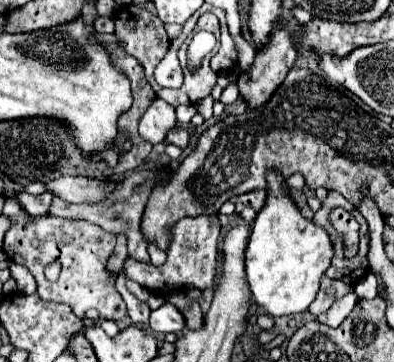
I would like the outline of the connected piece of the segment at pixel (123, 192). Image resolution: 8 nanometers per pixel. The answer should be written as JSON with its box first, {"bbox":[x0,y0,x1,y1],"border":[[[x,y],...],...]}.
{"bbox":[47,171,159,262],"border":[[[131,171],[127,173],[123,179],[119,179],[117,183],[117,191],[109,197],[109,201],[97,203],[97,205],[71,205],[67,201],[63,201],[61,197],[53,195],[51,207],[47,211],[47,217],[83,217],[83,219],[91,219],[93,223],[99,223],[103,229],[109,229],[111,233],[125,233],[128,240],[128,256],[139,262],[149,262],[148,243],[145,241],[141,233],[141,217],[143,217],[143,209],[147,203],[147,197],[151,193],[151,189],[155,187],[155,177],[159,177],[155,171]]]}

